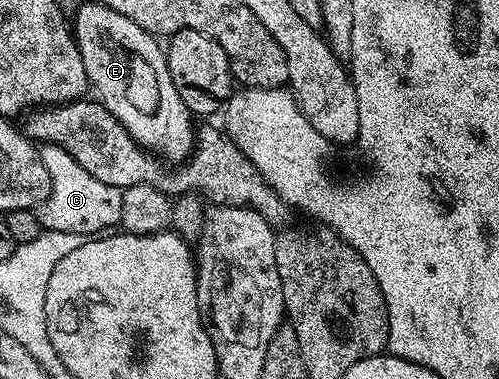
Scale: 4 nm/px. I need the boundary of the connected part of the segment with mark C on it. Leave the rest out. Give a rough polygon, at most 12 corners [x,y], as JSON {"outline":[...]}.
{"outline":[[56,144],[40,152],[45,231],[98,234],[96,178]]}

